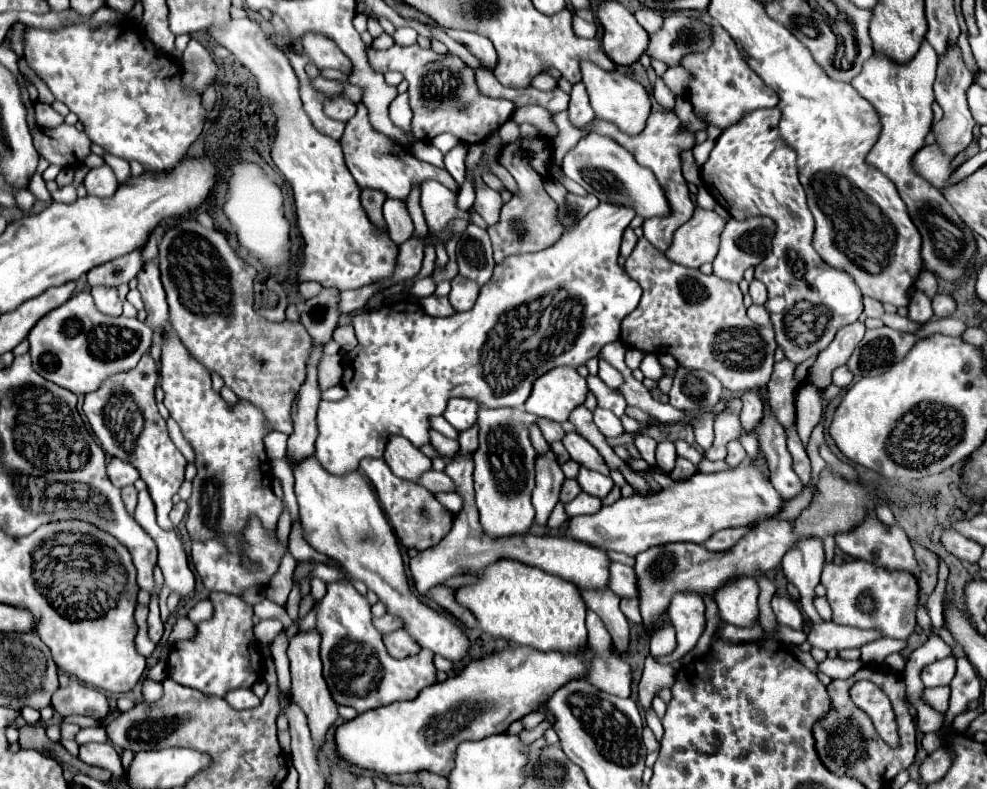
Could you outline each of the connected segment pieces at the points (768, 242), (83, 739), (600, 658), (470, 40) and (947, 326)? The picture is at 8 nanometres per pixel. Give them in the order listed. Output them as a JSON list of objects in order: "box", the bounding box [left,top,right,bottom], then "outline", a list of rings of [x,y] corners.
[{"box":[714,216,776,282],"outline":[[[730,216],[728,224],[722,232],[720,252],[714,258],[714,274],[724,280],[730,280],[730,282],[740,282],[742,274],[748,266],[760,264],[770,254],[774,232],[776,232],[776,224],[770,222],[768,216],[750,216],[746,220],[736,220]]]},{"box":[76,728,106,744],"outline":[[[82,728],[76,734],[76,742],[78,744],[88,744],[88,742],[106,742],[106,732],[104,728]]]},{"box":[586,612,632,698],"outline":[[[588,612],[586,626],[588,626],[588,644],[594,652],[588,674],[592,686],[598,686],[600,690],[606,690],[608,694],[620,698],[630,698],[632,670],[628,662],[624,662],[624,658],[614,652],[612,638],[604,628],[602,620],[594,612]]]},{"box":[446,30,498,68],"outline":[[[446,30],[446,34],[456,42],[464,44],[486,68],[494,68],[498,64],[498,54],[488,38],[482,38],[480,34],[468,30]]]},{"box":[915,317,966,338],"outline":[[[946,317],[938,320],[930,320],[925,323],[915,335],[919,338],[926,338],[934,333],[960,337],[966,330],[966,324],[958,319]]]}]

